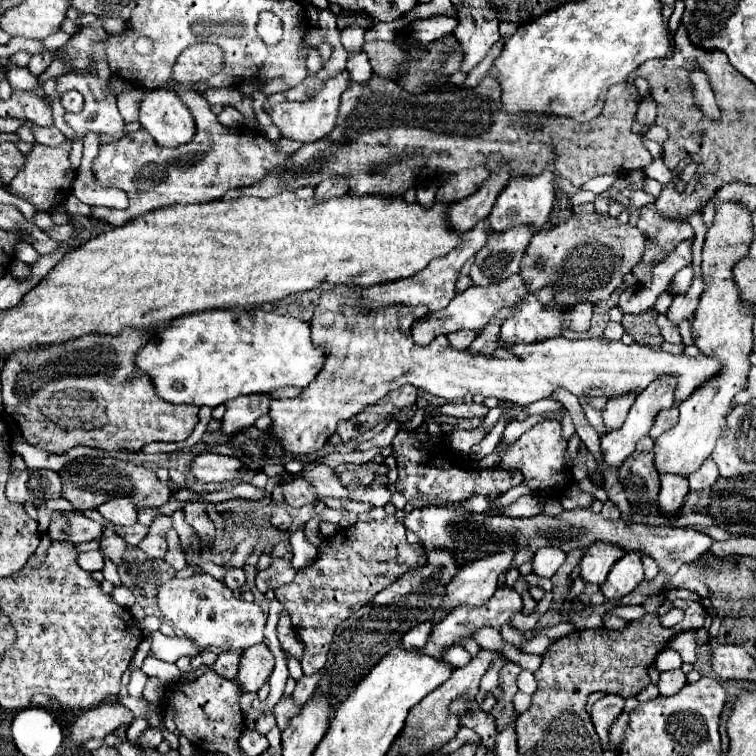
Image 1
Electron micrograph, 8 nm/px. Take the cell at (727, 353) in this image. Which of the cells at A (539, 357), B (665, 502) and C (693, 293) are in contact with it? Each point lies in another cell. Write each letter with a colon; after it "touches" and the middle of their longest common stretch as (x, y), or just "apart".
A: touches (709, 379)
B: touches (674, 474)
C: touches (700, 295)

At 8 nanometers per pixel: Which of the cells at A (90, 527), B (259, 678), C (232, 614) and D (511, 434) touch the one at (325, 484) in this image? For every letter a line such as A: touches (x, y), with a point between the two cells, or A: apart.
A: apart
B: apart
C: apart
D: apart

